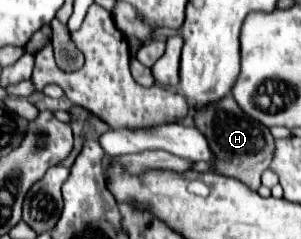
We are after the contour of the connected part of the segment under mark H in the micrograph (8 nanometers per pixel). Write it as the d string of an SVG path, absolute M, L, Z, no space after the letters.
M226 96L224 100L220 100L220 104L212 104L212 108L208 108L208 112L200 112L200 116L196 116L194 122L196 122L196 128L208 140L208 146L214 154L214 162L212 162L214 172L218 172L222 176L232 176L232 178L240 180L242 184L246 184L250 190L258 190L260 176L272 160L274 138L264 124L260 124L258 120L244 114L232 102L236 102L236 100L232 96Z

